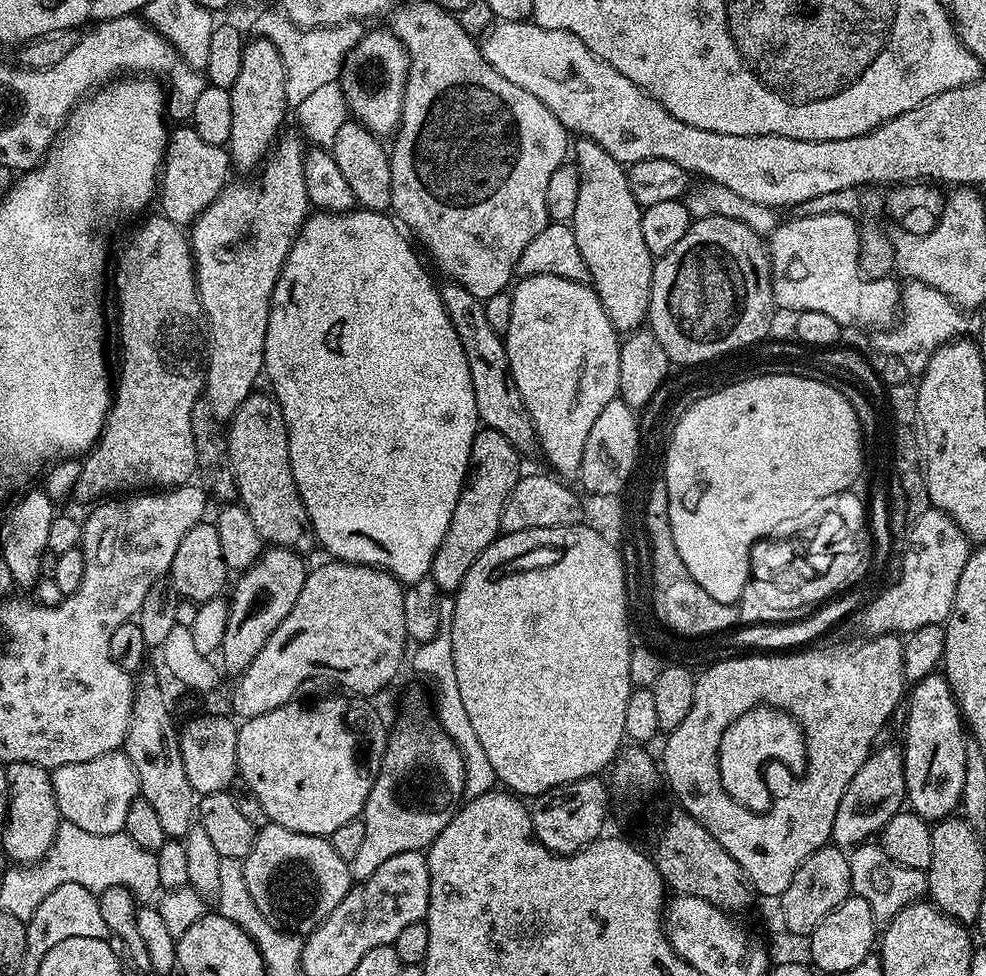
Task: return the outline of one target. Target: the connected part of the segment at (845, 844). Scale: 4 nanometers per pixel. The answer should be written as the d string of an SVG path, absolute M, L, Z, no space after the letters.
M880 745L868 756L858 773L847 784L838 804L831 841L840 848L853 848L865 843L883 829L889 818L901 809L906 794L904 757L899 745Z

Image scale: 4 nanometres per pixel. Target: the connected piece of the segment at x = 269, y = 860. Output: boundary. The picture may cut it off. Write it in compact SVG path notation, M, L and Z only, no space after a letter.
M271 822L257 831L254 846L242 863L254 906L277 925L289 924L289 929L300 934L311 932L326 919L354 883L349 861L338 858L331 839L298 834Z

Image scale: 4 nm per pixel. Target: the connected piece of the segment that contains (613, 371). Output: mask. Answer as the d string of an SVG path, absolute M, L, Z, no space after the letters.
M526 276L519 283L511 289L514 310L510 310L510 330L503 333L508 365L514 386L518 386L518 394L522 394L522 402L526 402L526 410L530 410L539 451L544 451L553 473L568 478L571 472L572 475L579 473L590 426L594 426L603 408L617 399L620 390L618 358L622 340L610 322L596 289L587 283L557 276Z

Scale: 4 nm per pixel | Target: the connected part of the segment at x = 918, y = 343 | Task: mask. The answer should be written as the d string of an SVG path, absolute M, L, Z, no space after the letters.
M908 280L902 288L902 315L891 326L876 332L876 348L893 356L909 372L909 377L919 377L932 355L953 339L959 328L967 326L968 320L964 316L967 315L954 301L946 298L946 294L926 286L921 280Z

